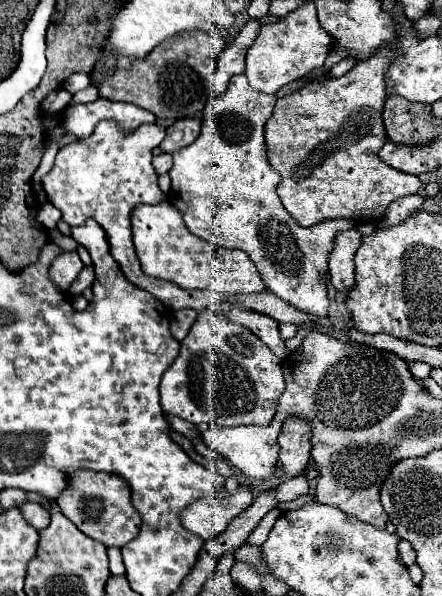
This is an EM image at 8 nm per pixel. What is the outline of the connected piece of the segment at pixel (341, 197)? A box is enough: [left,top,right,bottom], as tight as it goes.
[265,46,421,226]

